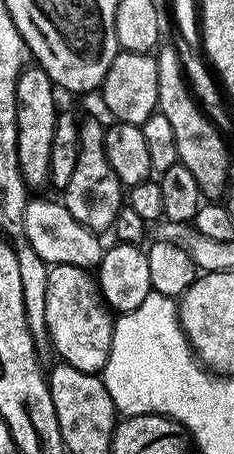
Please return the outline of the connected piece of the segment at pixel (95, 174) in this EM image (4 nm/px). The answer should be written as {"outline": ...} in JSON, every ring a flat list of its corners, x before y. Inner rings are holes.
{"outline":[[82,120,78,125,78,157,64,189,66,209,76,218,76,222,86,225,94,232,102,234,113,229,116,214,124,207,124,185,116,178,116,170,108,166,104,150,106,128,98,120]]}

